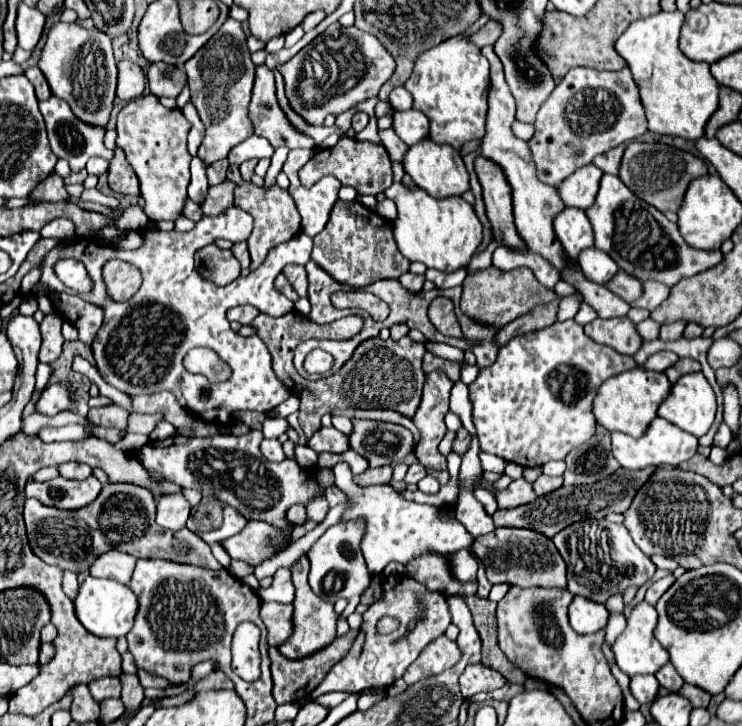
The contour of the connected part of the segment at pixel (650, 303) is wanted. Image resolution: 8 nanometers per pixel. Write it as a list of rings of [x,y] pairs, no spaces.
[[[645,281],[643,283],[643,297],[635,303],[631,303],[631,307],[643,307],[643,309],[657,309],[665,299],[669,297],[669,289],[667,285],[661,285],[661,283],[653,283],[653,281]]]

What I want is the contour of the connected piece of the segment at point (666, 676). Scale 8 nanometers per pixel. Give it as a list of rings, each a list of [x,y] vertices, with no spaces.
[[[667,663],[665,667],[661,667],[661,669],[655,673],[655,677],[657,677],[657,681],[661,683],[661,687],[665,687],[665,689],[671,691],[671,693],[677,693],[679,687],[683,685],[683,679],[679,677],[679,673],[673,669],[671,663]]]

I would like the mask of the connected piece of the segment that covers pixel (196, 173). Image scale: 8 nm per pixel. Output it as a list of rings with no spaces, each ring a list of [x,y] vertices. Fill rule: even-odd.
[[[195,155],[191,159],[191,183],[189,183],[189,199],[195,203],[201,203],[207,193],[207,173],[205,173],[205,163]]]

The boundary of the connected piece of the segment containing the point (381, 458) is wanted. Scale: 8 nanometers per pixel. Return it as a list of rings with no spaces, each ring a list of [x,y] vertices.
[[[353,421],[349,445],[369,461],[369,467],[383,467],[401,463],[415,443],[405,427],[381,421]]]

